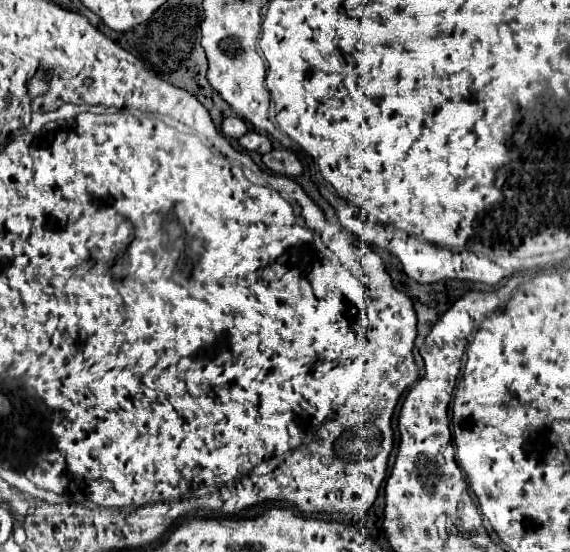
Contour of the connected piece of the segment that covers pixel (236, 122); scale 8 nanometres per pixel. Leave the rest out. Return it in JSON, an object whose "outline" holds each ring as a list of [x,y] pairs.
{"outline":[[[237,116],[235,118],[227,118],[223,122],[223,132],[229,138],[241,138],[243,134],[247,134],[247,124],[241,118],[237,118]]]}

